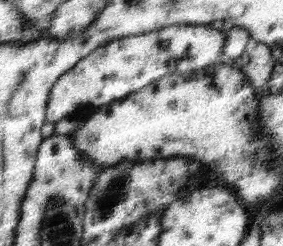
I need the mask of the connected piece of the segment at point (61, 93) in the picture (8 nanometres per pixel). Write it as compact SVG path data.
M223 23L179 24L123 37L91 52L69 72L61 76L51 91L46 123L61 121L82 106L99 106L123 100L141 88L156 84L163 76L200 72L209 65L221 64L220 55L227 44L228 33Z

